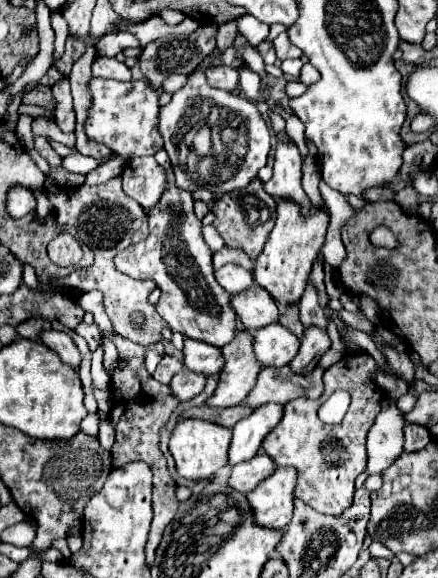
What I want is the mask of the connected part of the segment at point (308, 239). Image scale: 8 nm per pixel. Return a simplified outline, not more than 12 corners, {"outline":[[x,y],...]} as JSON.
{"outline":[[275,198],[277,222],[253,278],[279,304],[299,302],[331,218]]}

